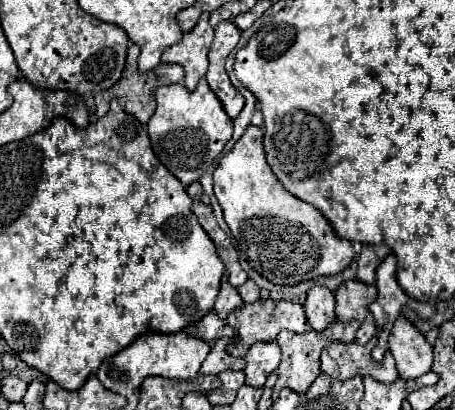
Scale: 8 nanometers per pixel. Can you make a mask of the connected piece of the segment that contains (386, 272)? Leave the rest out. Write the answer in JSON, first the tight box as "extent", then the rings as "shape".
{"extent":[369,255,407,363],"shape":[[[389,255],[377,269],[377,299],[373,301],[373,305],[369,307],[373,319],[375,319],[375,327],[377,327],[377,345],[371,353],[371,357],[379,363],[383,361],[383,355],[387,351],[387,337],[391,333],[391,327],[395,323],[395,319],[401,313],[401,307],[407,303],[407,295],[405,291],[399,287],[397,277],[397,259],[395,255]]]}

